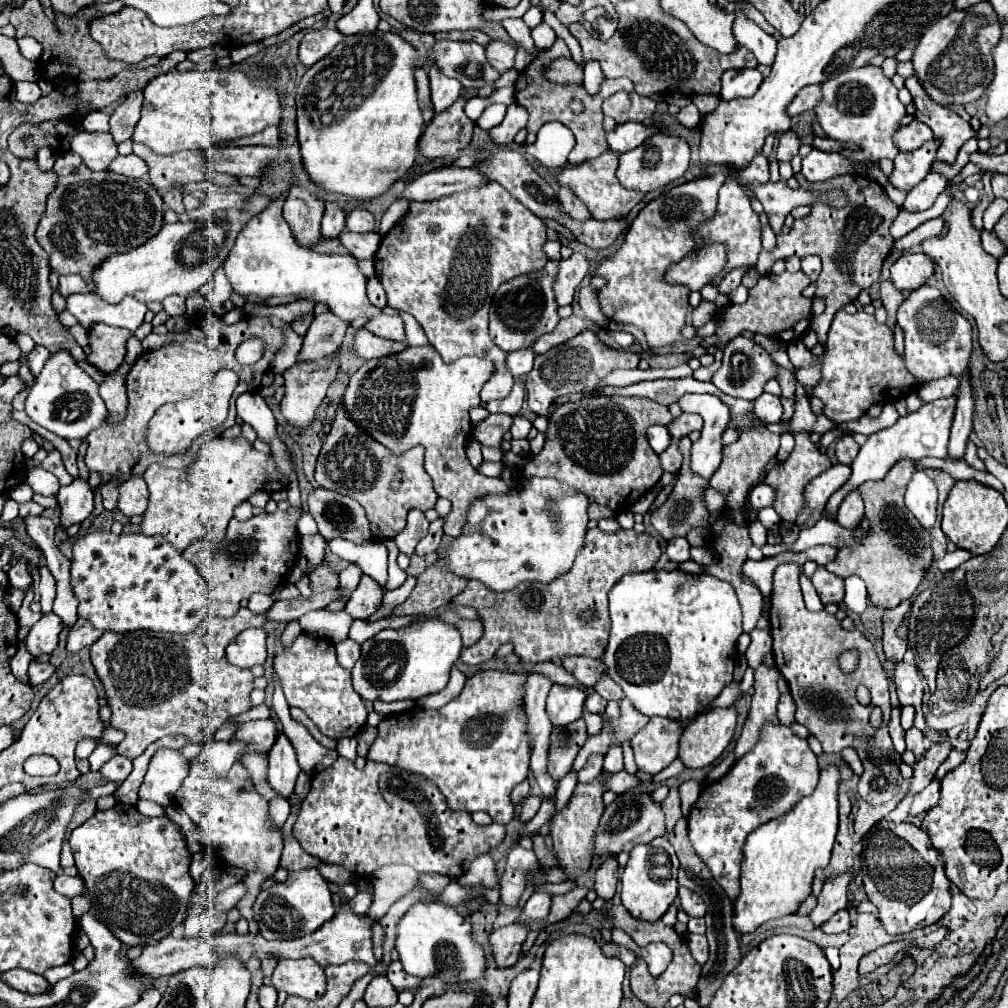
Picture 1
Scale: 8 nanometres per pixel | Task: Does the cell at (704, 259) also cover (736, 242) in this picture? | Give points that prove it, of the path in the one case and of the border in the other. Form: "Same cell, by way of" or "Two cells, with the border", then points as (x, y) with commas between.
Two cells, with the border (699, 248), (713, 242), (723, 243), (727, 247), (727, 267), (718, 278), (712, 281), (712, 284)

